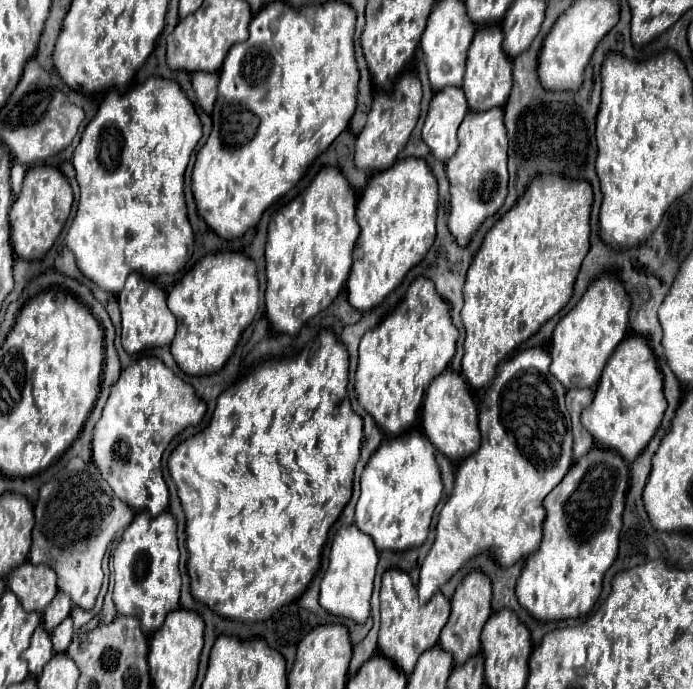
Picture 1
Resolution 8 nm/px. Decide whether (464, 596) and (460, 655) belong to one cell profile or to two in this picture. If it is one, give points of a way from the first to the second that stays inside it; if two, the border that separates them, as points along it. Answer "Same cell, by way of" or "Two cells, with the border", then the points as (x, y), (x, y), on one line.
Same cell, by way of (463, 654)

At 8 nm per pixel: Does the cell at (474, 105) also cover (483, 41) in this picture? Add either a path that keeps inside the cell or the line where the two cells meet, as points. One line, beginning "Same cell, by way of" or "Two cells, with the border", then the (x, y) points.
Same cell, by way of (474, 92), (487, 85), (475, 60)

